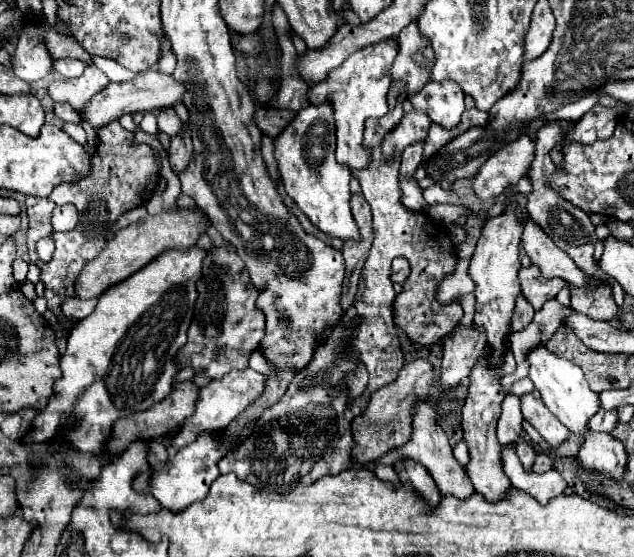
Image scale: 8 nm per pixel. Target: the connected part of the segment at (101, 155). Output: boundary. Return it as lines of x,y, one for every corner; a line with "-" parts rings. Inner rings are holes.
112,121
110,125
102,127
98,131
98,147
96,153
90,159
90,173
76,181
76,209
80,213
78,225
68,233
54,233
52,231
52,209
56,203
48,197
26,197
26,213
30,219
28,227
28,251
30,261
40,267
40,281
44,283
44,297
48,301
48,309
58,315
60,325
68,331
72,327
70,321
66,321
60,313
60,301
66,297
74,297
74,281
82,267
92,261
106,245
106,239
110,235
110,229
114,221
126,213
128,209
146,205
150,197
156,191
156,185
160,181
158,175
158,163
156,155
150,145
136,143
134,133
126,131
118,121
-
52,235
56,241
56,251
50,263
42,263
36,257
36,241

